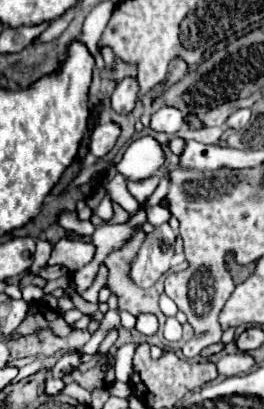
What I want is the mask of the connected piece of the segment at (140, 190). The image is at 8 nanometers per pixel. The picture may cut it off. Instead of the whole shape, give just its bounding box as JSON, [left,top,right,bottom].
[128,175,158,201]

